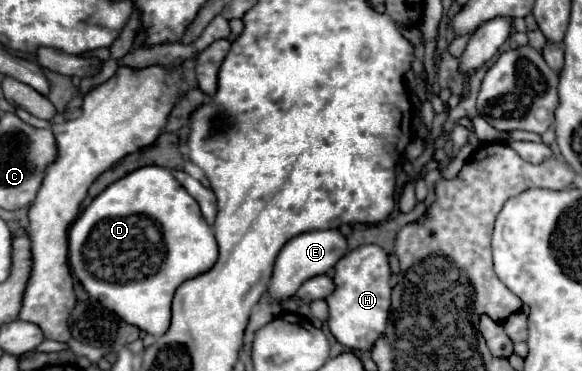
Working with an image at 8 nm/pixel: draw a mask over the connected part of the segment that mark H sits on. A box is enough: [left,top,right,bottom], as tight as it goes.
[326,244,390,350]

